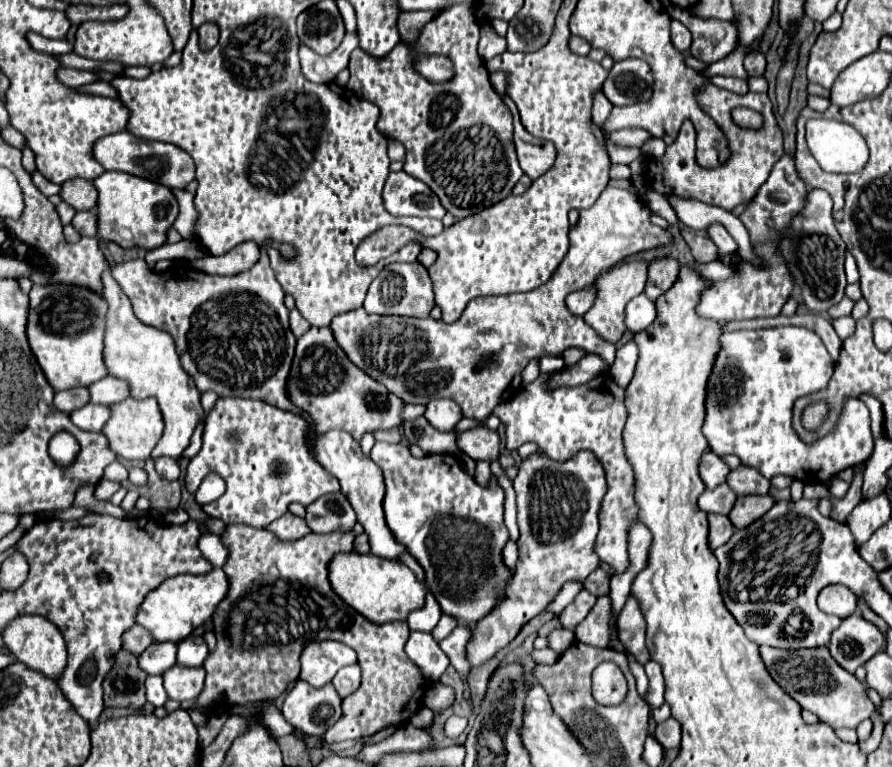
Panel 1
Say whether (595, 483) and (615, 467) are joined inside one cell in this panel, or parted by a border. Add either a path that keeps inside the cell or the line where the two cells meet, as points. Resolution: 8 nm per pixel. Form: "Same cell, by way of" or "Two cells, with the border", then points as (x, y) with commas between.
Two cells, with the border (591, 452), (604, 468), (607, 481), (607, 491), (601, 500), (600, 510), (598, 511)

